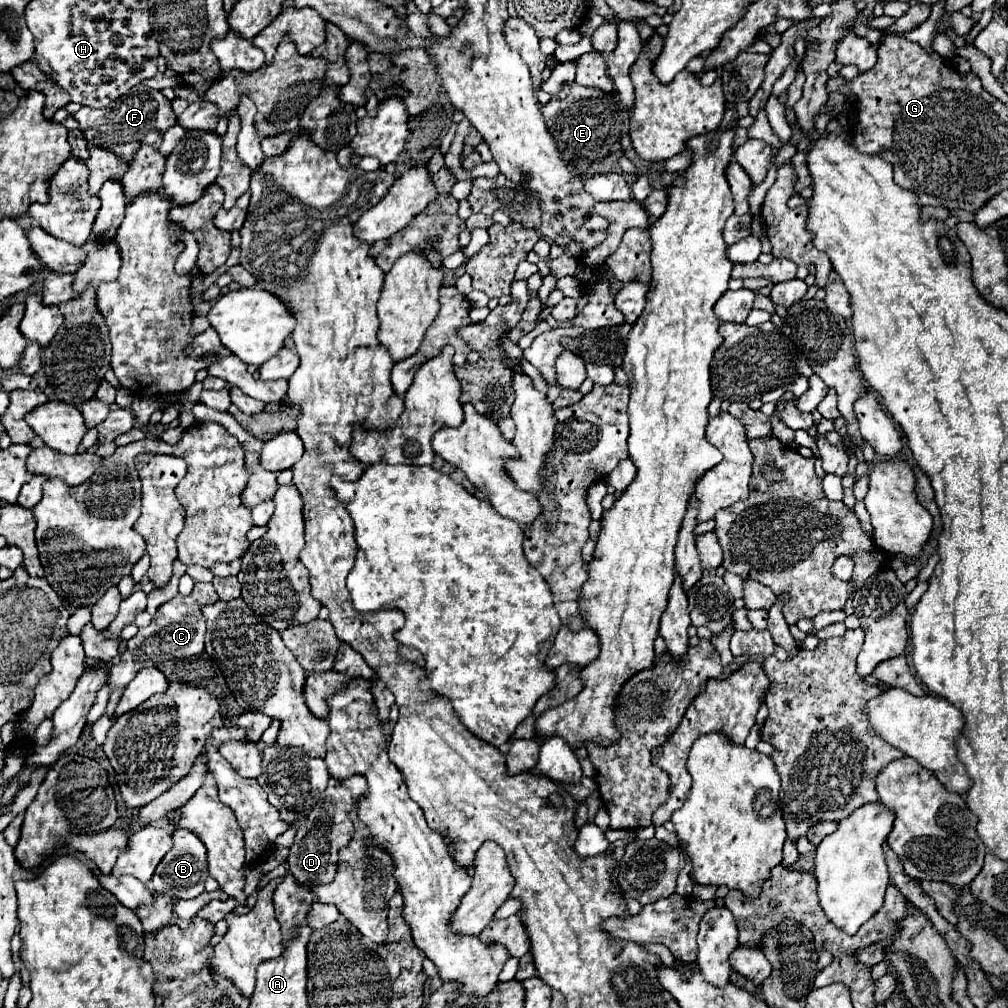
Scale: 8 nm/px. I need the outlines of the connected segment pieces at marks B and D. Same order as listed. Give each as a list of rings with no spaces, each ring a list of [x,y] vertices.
[[[175,829],[173,831],[173,849],[157,865],[157,871],[155,871],[153,879],[149,881],[149,887],[157,893],[167,893],[169,897],[175,897],[175,899],[193,899],[205,891],[207,877],[209,877],[209,871],[207,871],[203,843],[191,831]]]
[[[353,775],[345,781],[331,779],[329,787],[323,793],[323,799],[311,809],[307,823],[297,829],[295,843],[291,845],[291,853],[287,857],[291,875],[303,883],[307,889],[315,883],[329,883],[335,875],[335,867],[339,861],[339,849],[345,847],[353,835],[353,825],[349,819],[349,811],[353,805],[353,797],[363,795],[367,789],[365,777]]]

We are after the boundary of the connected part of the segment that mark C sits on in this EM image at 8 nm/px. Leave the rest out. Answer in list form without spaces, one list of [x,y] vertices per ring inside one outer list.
[[[195,583],[191,595],[177,595],[171,601],[163,603],[157,613],[153,615],[153,621],[147,627],[141,627],[139,633],[127,641],[127,647],[121,655],[121,663],[109,669],[109,703],[107,703],[107,715],[111,721],[115,721],[115,705],[125,689],[125,685],[135,677],[135,673],[143,667],[155,667],[169,659],[187,659],[203,653],[203,639],[205,639],[205,619],[201,615],[201,607],[207,603],[215,603],[219,597],[211,583]]]

